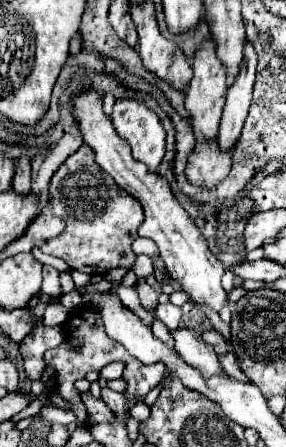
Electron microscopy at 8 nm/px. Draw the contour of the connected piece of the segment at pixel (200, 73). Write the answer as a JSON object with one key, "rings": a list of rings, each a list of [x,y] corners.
{"rings":[[[207,40],[197,54],[193,56],[193,78],[189,82],[189,88],[185,92],[185,108],[191,118],[193,134],[195,140],[215,140],[217,130],[219,130],[219,120],[225,104],[225,94],[227,94],[227,84],[225,84],[225,68],[215,56],[215,44],[213,40]]]}

